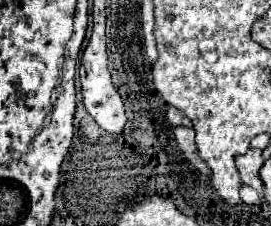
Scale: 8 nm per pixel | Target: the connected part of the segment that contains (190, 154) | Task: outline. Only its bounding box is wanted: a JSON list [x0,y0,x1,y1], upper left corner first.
[174,127,208,175]

